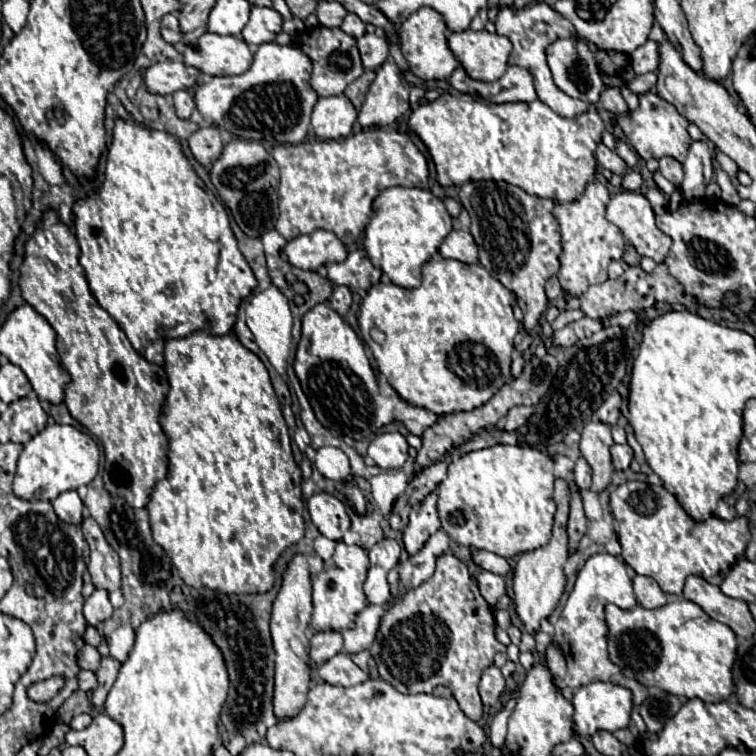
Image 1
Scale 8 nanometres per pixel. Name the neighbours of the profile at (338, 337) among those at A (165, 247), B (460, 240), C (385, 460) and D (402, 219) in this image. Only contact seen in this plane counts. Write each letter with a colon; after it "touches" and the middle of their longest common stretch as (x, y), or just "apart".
A: apart
B: apart
C: touches (376, 434)
D: apart

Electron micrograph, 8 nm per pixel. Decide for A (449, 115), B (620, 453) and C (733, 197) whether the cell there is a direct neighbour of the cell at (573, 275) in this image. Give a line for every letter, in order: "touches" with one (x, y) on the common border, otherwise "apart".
A: touches (576, 198)
B: apart
C: apart

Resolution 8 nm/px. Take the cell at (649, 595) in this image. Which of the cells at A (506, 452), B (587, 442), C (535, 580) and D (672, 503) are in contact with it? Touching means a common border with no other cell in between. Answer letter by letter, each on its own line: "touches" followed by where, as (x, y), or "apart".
A: apart
B: apart
C: apart
D: touches (656, 581)

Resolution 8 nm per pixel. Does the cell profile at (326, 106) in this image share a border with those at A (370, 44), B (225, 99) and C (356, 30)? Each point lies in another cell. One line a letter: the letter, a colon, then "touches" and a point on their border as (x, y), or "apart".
A: apart
B: touches (311, 113)
C: apart

